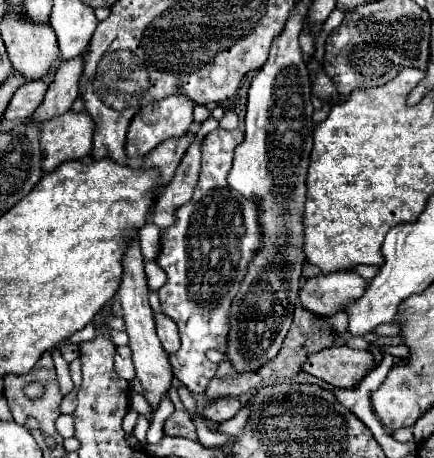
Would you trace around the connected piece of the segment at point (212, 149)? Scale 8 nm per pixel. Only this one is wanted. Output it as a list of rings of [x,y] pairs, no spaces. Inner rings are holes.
[[[212,130],[202,144],[202,168],[200,178],[194,188],[194,196],[188,204],[176,208],[174,216],[176,222],[166,230],[166,234],[160,234],[160,254],[156,258],[156,264],[162,266],[168,280],[158,290],[160,292],[160,306],[166,316],[170,316],[180,332],[180,350],[170,354],[170,364],[174,370],[174,376],[196,394],[202,394],[210,382],[210,378],[216,374],[216,364],[210,364],[206,358],[208,348],[216,348],[218,352],[226,352],[228,332],[230,332],[230,304],[236,298],[240,284],[248,272],[248,264],[254,260],[254,256],[262,250],[262,228],[258,222],[258,204],[244,198],[236,190],[232,190],[226,182],[226,176],[232,168],[232,154],[234,148],[244,140],[242,130]]]

